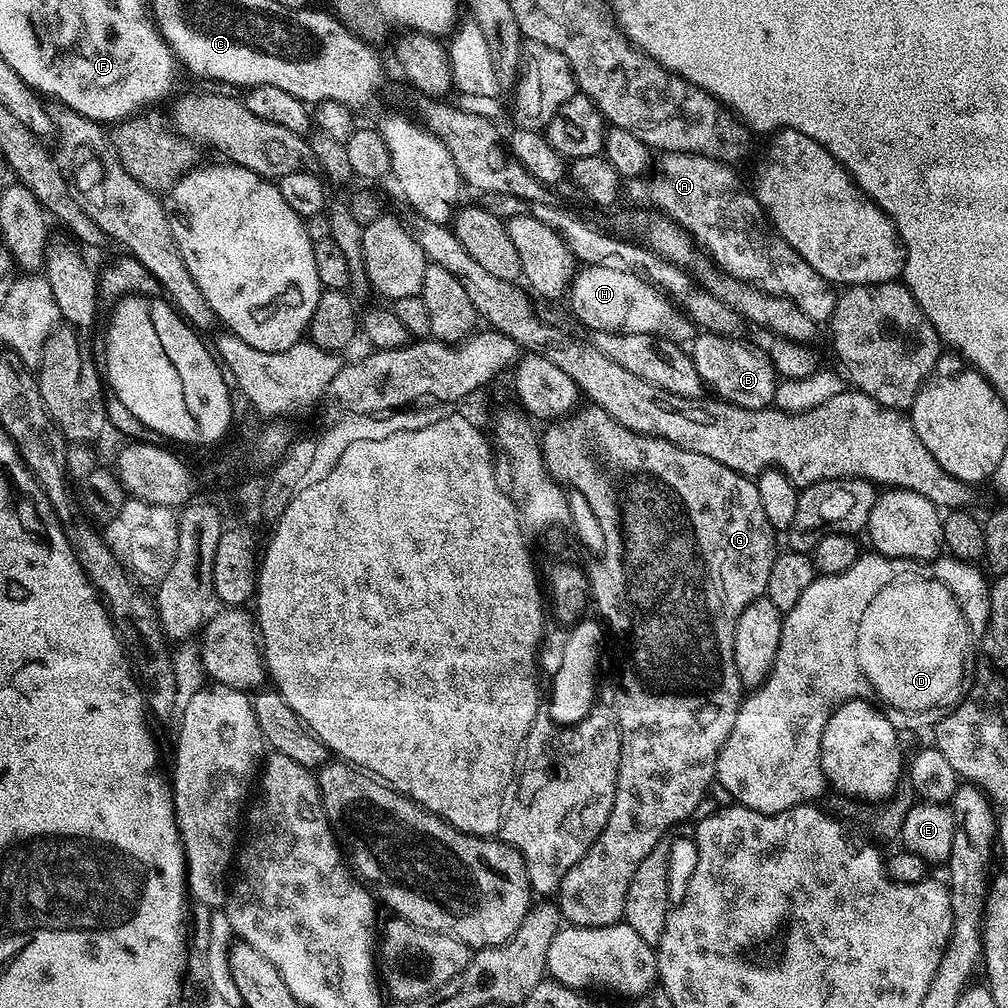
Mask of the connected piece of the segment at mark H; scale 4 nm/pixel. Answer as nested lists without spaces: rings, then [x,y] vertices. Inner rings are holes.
[[[587,265],[581,267],[568,286],[566,301],[572,312],[593,333],[618,332],[621,334],[655,334],[677,342],[693,339],[694,325],[673,303],[672,297],[647,280],[625,271],[609,267]]]

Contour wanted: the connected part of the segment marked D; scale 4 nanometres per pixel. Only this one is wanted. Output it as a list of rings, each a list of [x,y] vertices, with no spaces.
[[[898,578],[894,581],[890,586],[882,586],[882,590],[878,590],[878,594],[874,594],[874,599],[870,602],[870,606],[866,606],[866,611],[862,613],[862,622],[858,622],[858,638],[856,639],[856,661],[858,662],[858,666],[862,670],[862,674],[867,678],[869,684],[872,686],[873,693],[877,697],[881,696],[882,699],[885,700],[886,703],[889,704],[890,707],[893,708],[896,712],[901,712],[904,716],[913,716],[916,720],[929,720],[929,722],[935,722],[943,718],[943,716],[948,715],[949,712],[952,711],[953,708],[959,704],[959,700],[956,699],[958,696],[961,700],[964,699],[963,696],[960,695],[961,690],[966,688],[966,676],[964,680],[964,663],[968,660],[968,648],[970,649],[970,641],[968,639],[968,627],[966,626],[966,618],[962,614],[962,610],[958,606],[958,602],[954,598],[954,594],[950,594],[950,590],[945,586],[942,582],[938,582],[937,580],[933,580],[931,578],[925,578],[925,580],[908,580],[909,578]]]

